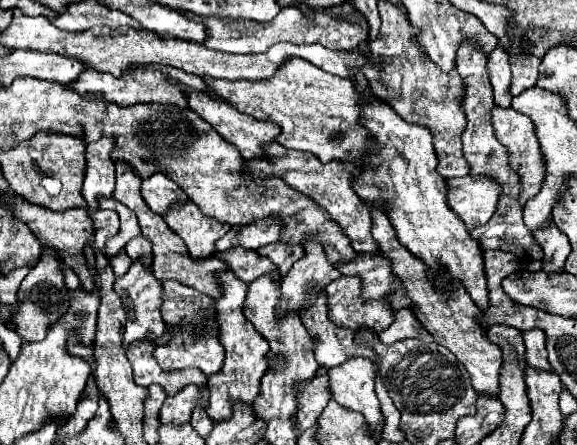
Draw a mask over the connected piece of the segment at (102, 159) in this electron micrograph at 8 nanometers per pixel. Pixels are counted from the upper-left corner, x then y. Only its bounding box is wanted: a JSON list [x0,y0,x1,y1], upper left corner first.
[82,138,116,210]

